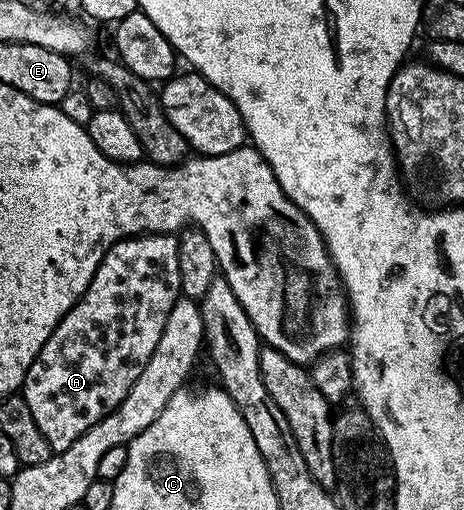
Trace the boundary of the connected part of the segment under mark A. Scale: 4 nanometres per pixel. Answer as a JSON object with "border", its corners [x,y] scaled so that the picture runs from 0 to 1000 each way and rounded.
{"border":[[[377,459],[259,469],[224,498],[179,582],[138,616],[52,741],[52,784],[65,794],[65,810],[73,810],[91,857],[99,857],[116,888],[151,880],[185,841],[211,833],[211,825],[235,814],[267,784],[272,771],[280,771],[280,755],[289,755],[306,724],[315,724],[315,708],[323,708],[323,692],[341,678],[358,625],[386,584],[388,522]]]}

